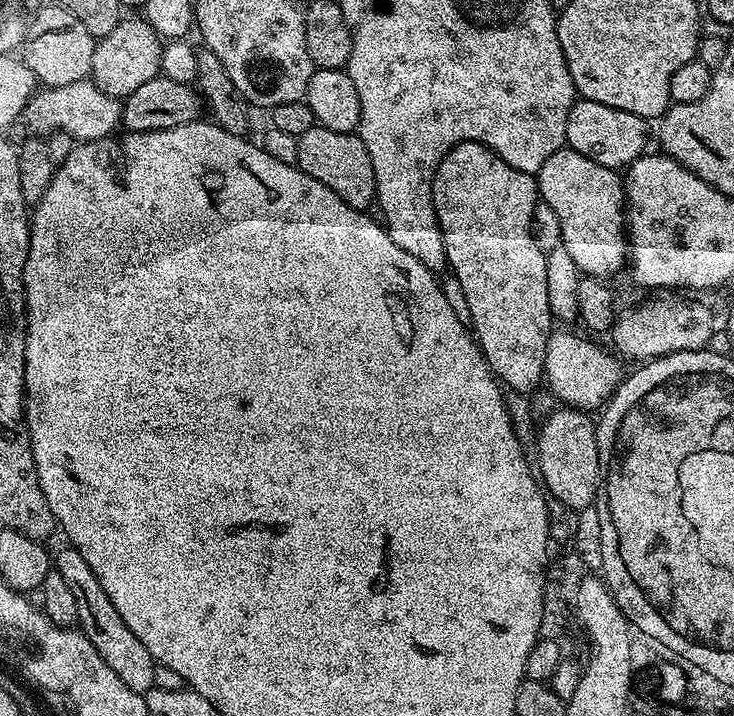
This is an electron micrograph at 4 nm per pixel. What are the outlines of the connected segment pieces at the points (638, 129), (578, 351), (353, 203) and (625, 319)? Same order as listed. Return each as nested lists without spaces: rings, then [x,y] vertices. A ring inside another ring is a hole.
[[[580,98],[566,118],[566,144],[578,154],[590,158],[607,168],[627,169],[639,156],[645,155],[648,144],[649,121],[626,110],[614,110],[614,106],[602,106],[602,102],[590,102]]]
[[[553,331],[546,346],[544,380],[546,388],[560,399],[561,405],[581,410],[599,409],[615,392],[621,382],[621,361],[607,347],[599,348],[587,335],[575,336],[572,332]]]
[[[317,126],[306,130],[306,134],[296,137],[296,140],[296,164],[306,174],[310,174],[310,178],[318,178],[322,186],[334,190],[334,194],[338,194],[338,198],[342,198],[342,202],[351,208],[368,210],[373,207],[376,199],[374,162],[370,162],[370,150],[366,150],[360,135]]]
[[[656,294],[653,300],[645,302],[641,308],[619,317],[612,325],[611,347],[621,357],[629,356],[635,362],[647,362],[658,356],[668,356],[672,352],[698,352],[709,347],[716,324],[712,312],[704,304],[687,304],[676,294]]]

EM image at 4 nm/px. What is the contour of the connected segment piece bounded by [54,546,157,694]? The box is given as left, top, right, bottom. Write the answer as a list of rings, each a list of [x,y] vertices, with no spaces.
[[[64,546],[57,556],[55,553],[54,568],[62,574],[62,578],[66,578],[74,599],[78,601],[79,631],[83,632],[86,638],[90,638],[94,650],[102,654],[102,662],[106,662],[106,666],[110,666],[110,670],[114,670],[114,674],[118,674],[118,678],[122,678],[122,682],[130,686],[130,690],[141,694],[151,690],[157,663],[153,660],[150,650],[146,650],[146,646],[142,646],[142,642],[134,638],[134,630],[130,630],[130,626],[122,622],[118,610],[114,610],[114,602],[106,598],[106,590],[102,590],[94,570],[90,570],[90,562],[82,558],[77,548]]]

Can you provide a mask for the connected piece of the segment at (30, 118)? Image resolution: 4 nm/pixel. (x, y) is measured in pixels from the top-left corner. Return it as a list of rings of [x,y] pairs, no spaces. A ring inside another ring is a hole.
[[[91,79],[70,82],[57,88],[45,87],[37,91],[24,108],[23,123],[28,123],[36,134],[51,134],[57,130],[70,135],[76,142],[103,140],[111,137],[112,132],[121,123],[121,101],[115,96],[106,94]],[[44,91],[44,92],[43,92]]]

